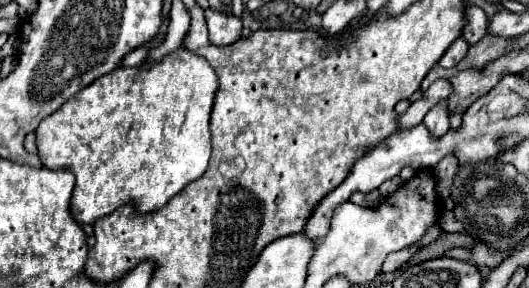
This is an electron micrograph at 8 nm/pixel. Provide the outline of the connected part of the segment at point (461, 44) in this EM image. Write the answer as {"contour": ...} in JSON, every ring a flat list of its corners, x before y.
{"contour":[[460,36,458,40,454,40,452,42,452,46,444,52,444,56,440,58,440,66,442,68,454,68,454,66,458,66,458,62,466,56,466,52,468,52,468,44,464,42,464,38]]}

